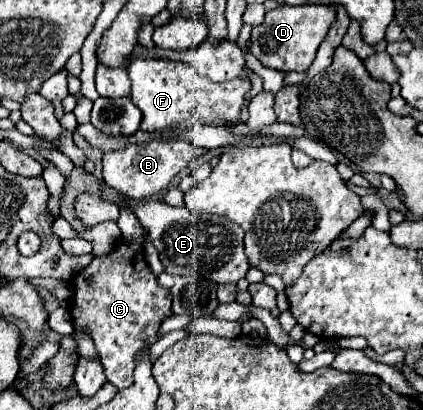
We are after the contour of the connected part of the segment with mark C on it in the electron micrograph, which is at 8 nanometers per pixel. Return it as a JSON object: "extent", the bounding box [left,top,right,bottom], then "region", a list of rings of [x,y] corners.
{"extent":[70,242,172,390],"region":[[[120,242],[116,250],[96,256],[74,280],[76,296],[70,306],[74,326],[86,328],[102,358],[106,380],[118,390],[133,384],[134,354],[156,342],[160,322],[172,314],[172,296],[158,286],[156,276],[144,260],[142,244]]]}

